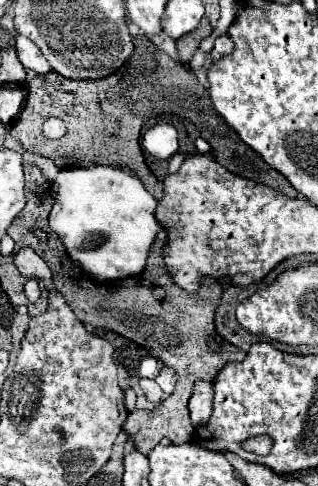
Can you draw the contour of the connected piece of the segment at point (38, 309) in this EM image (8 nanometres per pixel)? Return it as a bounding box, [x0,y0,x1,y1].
[29,289,49,317]

